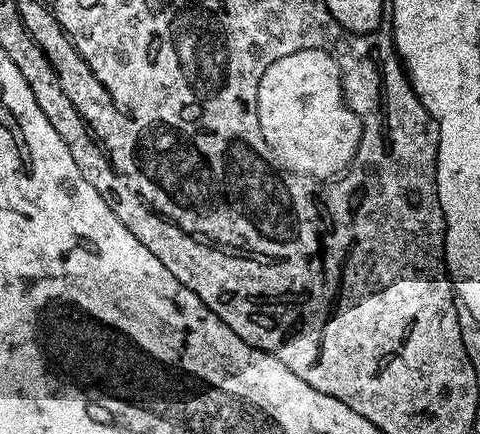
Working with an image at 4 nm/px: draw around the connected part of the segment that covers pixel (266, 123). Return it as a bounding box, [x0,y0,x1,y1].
[257,50,361,181]

